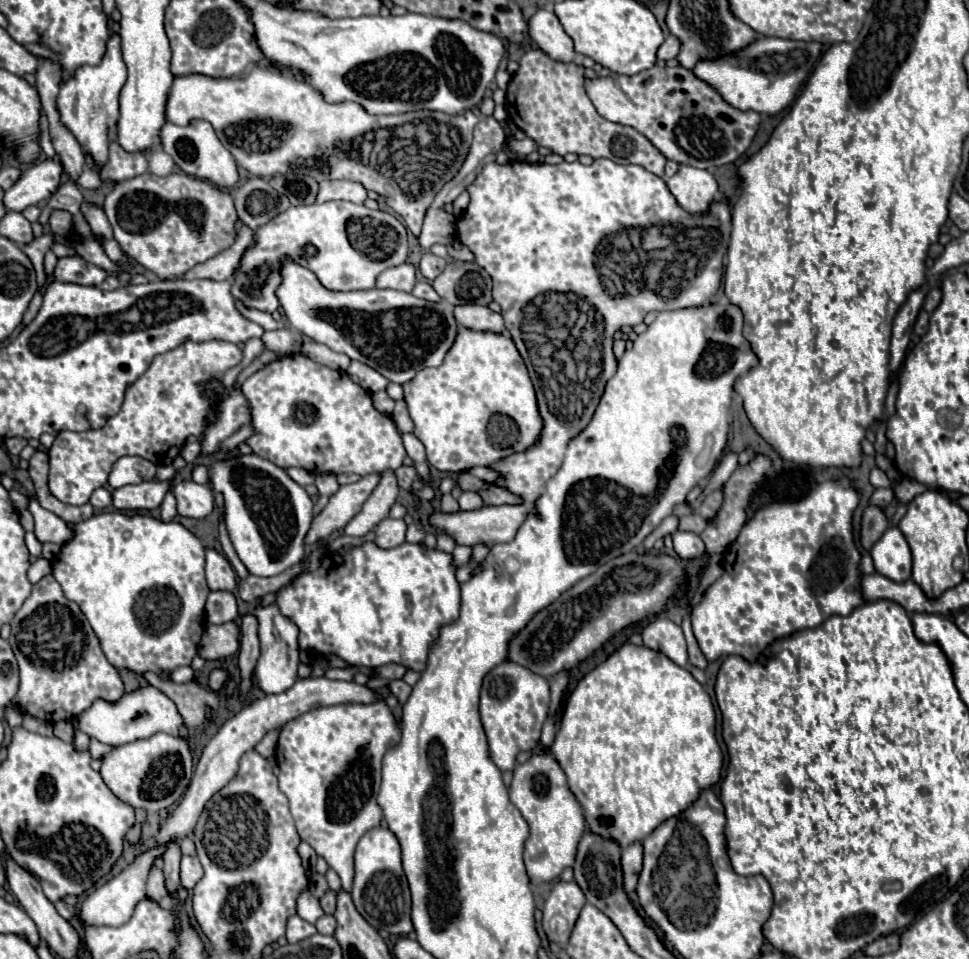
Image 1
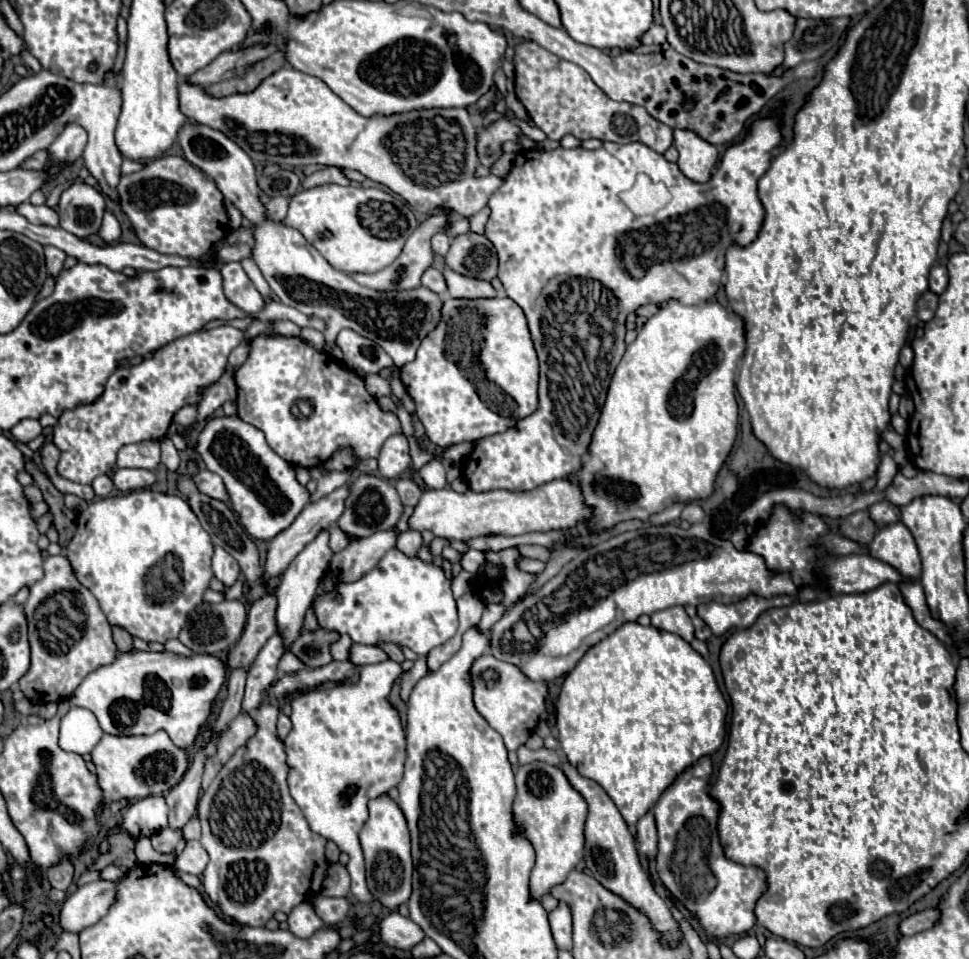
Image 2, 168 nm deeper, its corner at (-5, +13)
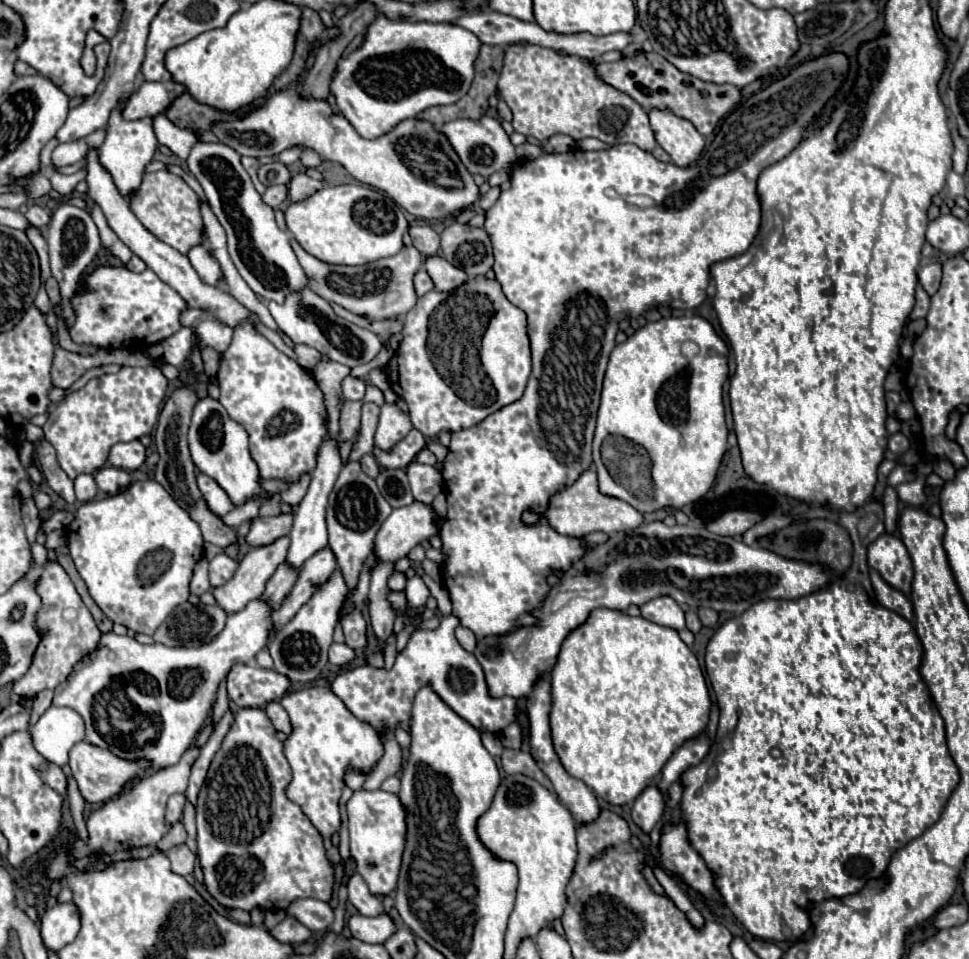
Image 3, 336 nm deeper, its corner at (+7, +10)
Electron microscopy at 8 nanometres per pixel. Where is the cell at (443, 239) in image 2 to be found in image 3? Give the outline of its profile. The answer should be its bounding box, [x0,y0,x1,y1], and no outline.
[409,226,439,256]

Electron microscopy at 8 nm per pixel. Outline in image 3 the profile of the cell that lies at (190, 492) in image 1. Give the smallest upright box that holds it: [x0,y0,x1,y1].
[197,474,235,518]

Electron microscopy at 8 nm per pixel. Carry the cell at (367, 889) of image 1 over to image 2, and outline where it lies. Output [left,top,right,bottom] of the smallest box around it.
[361,795,411,911]

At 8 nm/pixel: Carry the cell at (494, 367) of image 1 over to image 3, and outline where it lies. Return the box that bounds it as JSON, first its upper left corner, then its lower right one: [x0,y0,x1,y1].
[389,276,531,438]

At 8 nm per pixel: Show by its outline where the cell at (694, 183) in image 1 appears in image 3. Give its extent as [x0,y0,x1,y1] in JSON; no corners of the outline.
[649,110,705,168]

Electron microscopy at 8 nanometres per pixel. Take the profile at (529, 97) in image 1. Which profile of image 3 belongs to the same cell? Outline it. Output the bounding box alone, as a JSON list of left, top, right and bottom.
[497,44,657,152]

